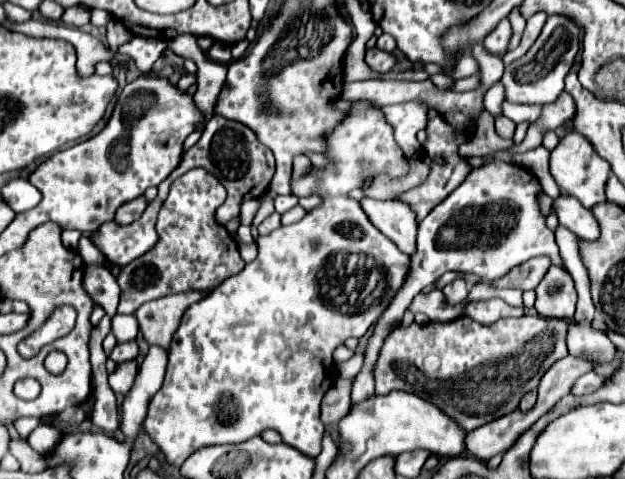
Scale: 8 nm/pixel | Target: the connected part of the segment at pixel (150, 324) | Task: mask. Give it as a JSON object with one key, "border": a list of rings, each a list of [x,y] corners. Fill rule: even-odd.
{"border":[[[180,292],[170,294],[152,302],[146,302],[136,310],[136,320],[142,328],[144,338],[150,344],[156,344],[169,350],[172,334],[180,324],[182,312],[194,302],[200,300],[204,292]]]}

